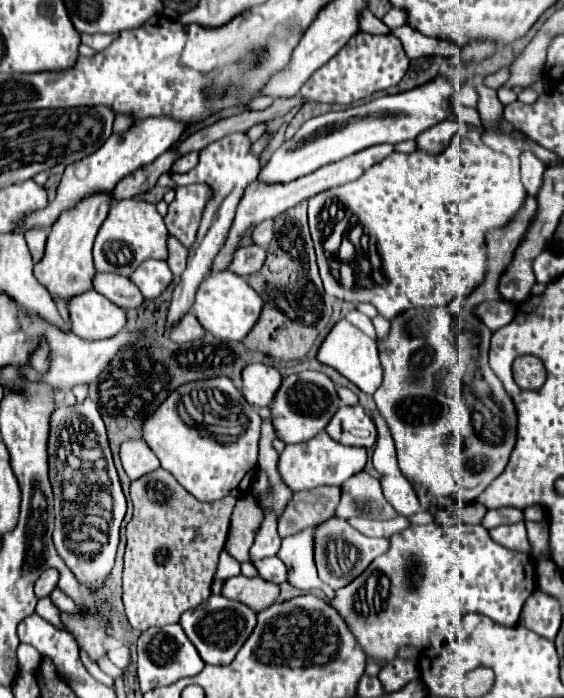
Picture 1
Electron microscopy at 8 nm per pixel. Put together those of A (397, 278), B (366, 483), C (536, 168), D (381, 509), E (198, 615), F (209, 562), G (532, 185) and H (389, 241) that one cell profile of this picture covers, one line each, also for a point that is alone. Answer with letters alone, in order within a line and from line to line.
A H
B D
C G
E
F

